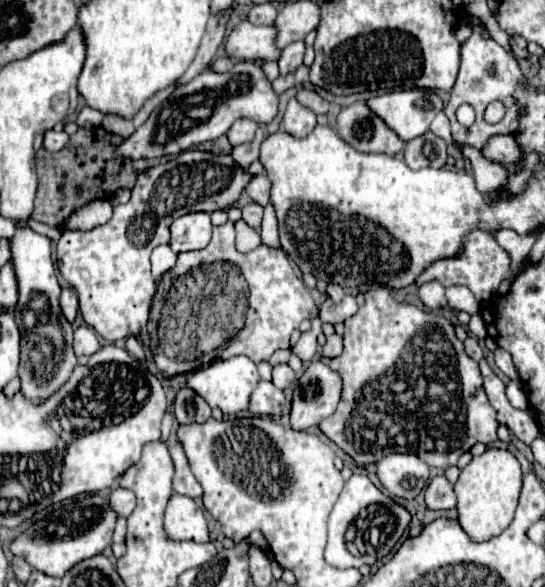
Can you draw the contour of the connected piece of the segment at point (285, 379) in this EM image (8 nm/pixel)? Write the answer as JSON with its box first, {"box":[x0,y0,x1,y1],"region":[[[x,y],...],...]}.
{"box":[272,363,294,389],"region":[[[280,363],[272,369],[272,383],[278,389],[286,389],[292,381],[294,381],[294,371],[286,363]]]}

